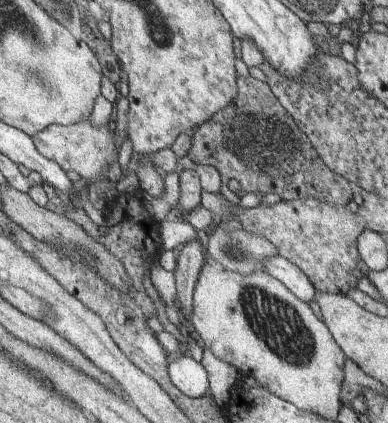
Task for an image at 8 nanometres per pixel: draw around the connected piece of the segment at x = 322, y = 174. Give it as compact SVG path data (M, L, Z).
M251 77L239 78L239 97L231 102L224 110L216 113L197 128L191 137L192 147L187 155L196 164L212 165L221 176L221 194L233 205L238 205L240 197L230 187L230 182L236 180L241 189L256 194L280 194L282 201L294 199L315 198L326 201L328 204L346 207L352 198L350 181L339 174L334 173L320 159L320 156L312 147L310 139L298 129L292 116L282 107L278 98L272 93L268 83Z

